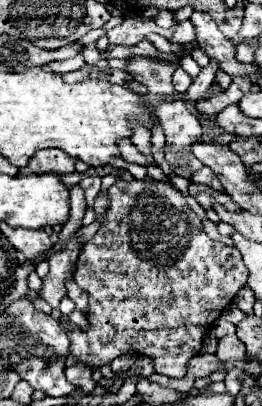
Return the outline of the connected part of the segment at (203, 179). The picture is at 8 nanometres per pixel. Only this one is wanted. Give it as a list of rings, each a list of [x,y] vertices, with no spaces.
[[[204,166],[200,172],[194,172],[192,182],[196,182],[196,184],[204,184],[204,186],[210,186],[210,188],[214,188],[216,192],[222,192],[222,184],[216,180],[216,176],[212,174],[212,170],[210,170],[208,166]]]

